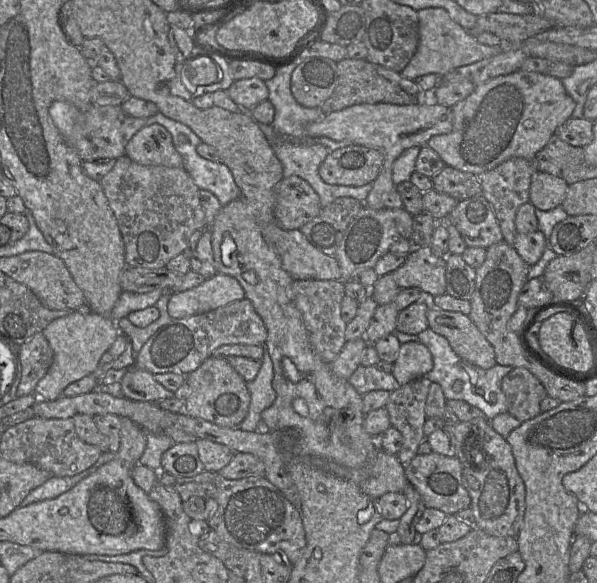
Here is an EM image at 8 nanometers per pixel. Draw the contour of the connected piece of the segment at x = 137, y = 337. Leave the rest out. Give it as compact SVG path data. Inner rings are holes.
M165 291L165 293L158 299L155 306L160 312L160 316L157 320L152 322L146 327L139 328L135 326L128 318L123 317L116 321L116 326L120 333L124 334L132 345L133 352L136 354L140 351L145 342L162 326L168 324L173 318L168 313L167 304L174 294L171 291Z

